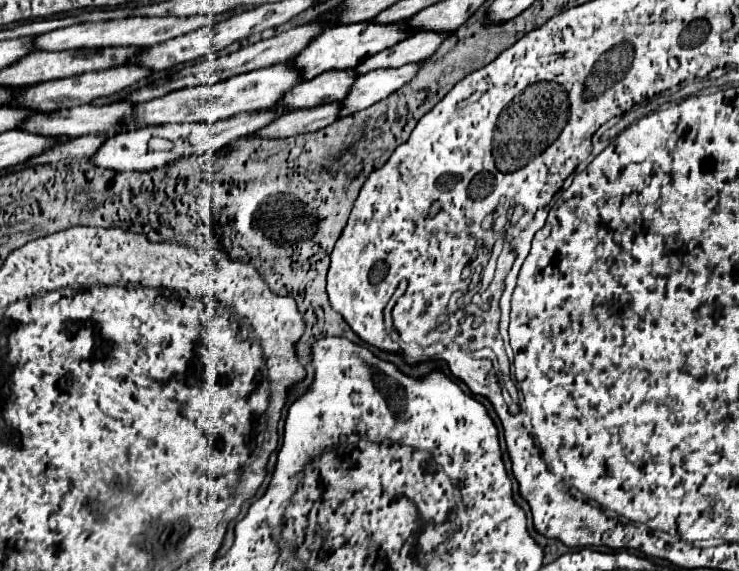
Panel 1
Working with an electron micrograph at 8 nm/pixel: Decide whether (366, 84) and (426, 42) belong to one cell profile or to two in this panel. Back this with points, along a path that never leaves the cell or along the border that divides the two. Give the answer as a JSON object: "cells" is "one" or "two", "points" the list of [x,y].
{"cells":"two","points":[[361,75],[364,75],[365,73],[370,73],[371,71],[380,68],[399,68],[401,65],[411,64],[417,61],[424,62]]}

